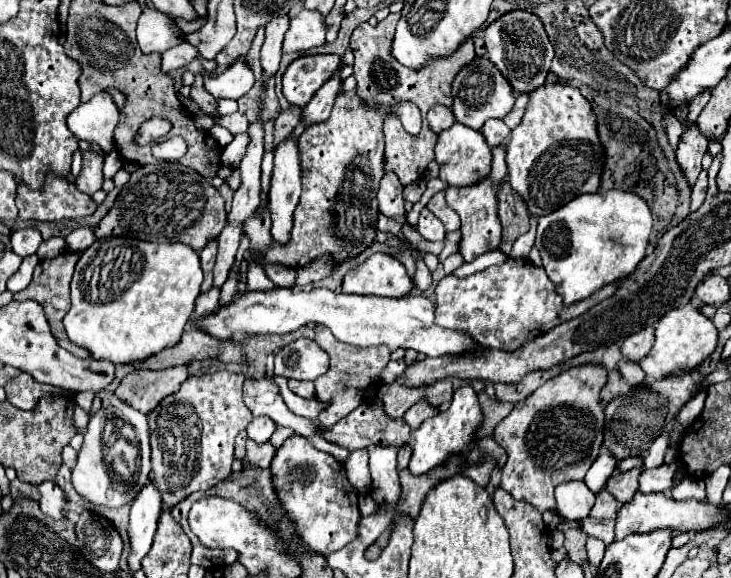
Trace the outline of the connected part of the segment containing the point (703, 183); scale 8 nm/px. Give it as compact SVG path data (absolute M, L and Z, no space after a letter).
M702 170L693 187L690 203L691 212L696 211L700 207L700 205L702 205L702 203L704 202L707 187L708 187L708 172Z

